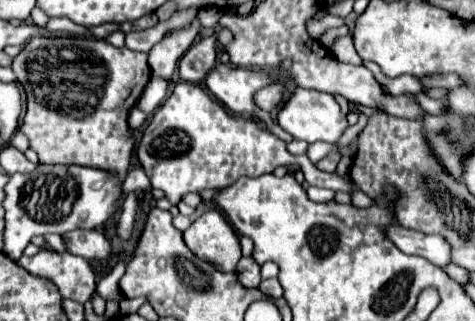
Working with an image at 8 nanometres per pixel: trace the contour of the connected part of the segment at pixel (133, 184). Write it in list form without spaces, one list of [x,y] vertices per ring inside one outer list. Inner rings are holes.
[[[134,167],[129,174],[127,174],[125,178],[125,183],[123,183],[123,198],[121,198],[121,202],[119,202],[120,209],[129,194],[129,192],[133,192],[136,190],[142,190],[151,192],[152,187],[149,181],[149,178],[143,171],[141,167]]]

